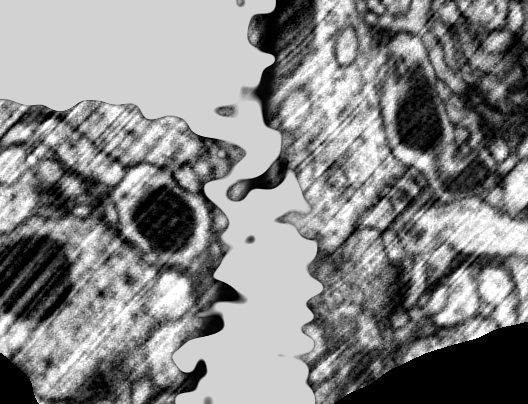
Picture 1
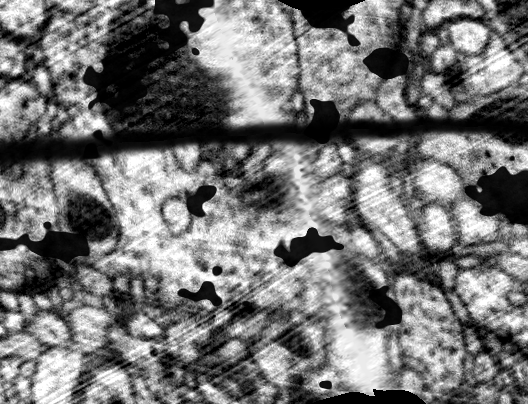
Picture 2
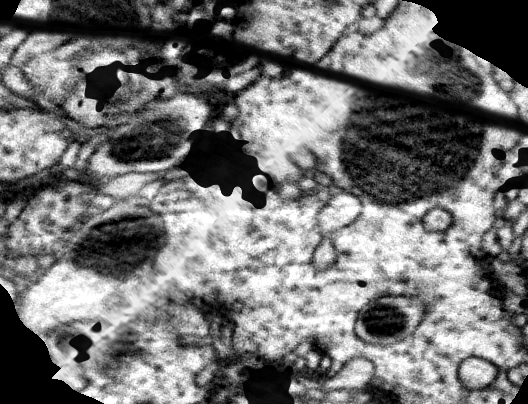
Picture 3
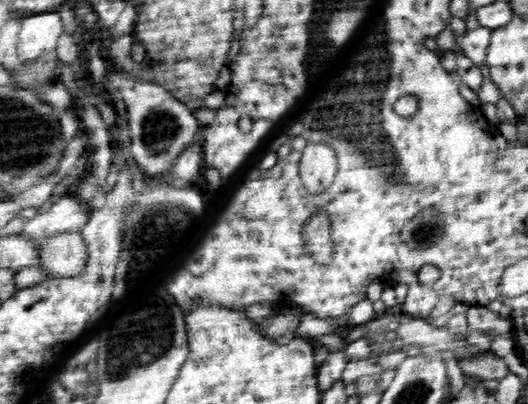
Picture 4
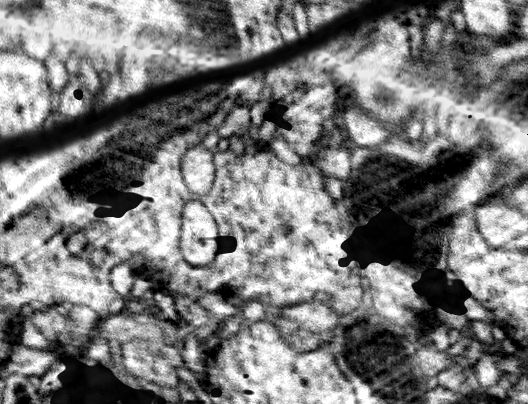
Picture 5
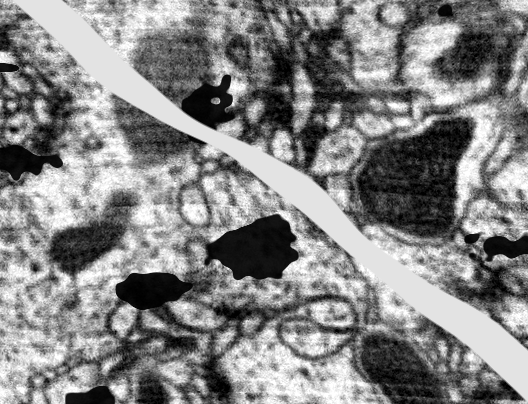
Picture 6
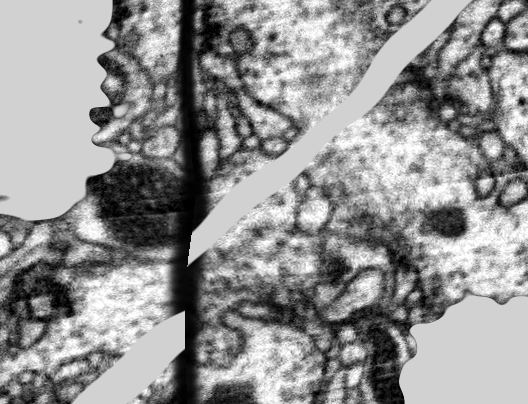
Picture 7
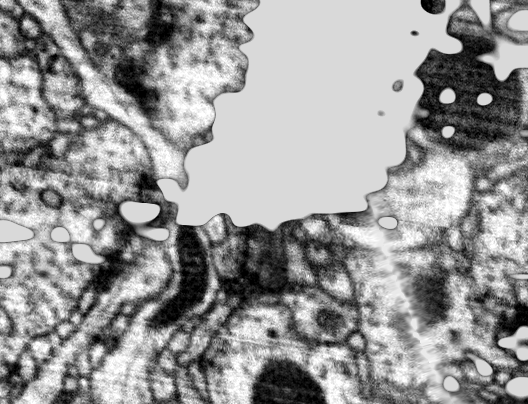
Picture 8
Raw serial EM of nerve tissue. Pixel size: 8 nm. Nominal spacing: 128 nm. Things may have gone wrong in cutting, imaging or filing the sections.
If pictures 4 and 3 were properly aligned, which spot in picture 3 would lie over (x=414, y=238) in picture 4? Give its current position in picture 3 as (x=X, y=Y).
(x=369, y=324)

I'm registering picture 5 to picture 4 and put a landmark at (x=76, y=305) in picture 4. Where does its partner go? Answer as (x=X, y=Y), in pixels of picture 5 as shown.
(x=476, y=281)

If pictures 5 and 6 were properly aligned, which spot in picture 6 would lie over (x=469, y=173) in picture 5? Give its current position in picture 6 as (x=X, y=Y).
(x=463, y=142)

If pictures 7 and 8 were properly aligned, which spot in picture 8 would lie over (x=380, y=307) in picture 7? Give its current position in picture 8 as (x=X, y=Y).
(x=148, y=301)

